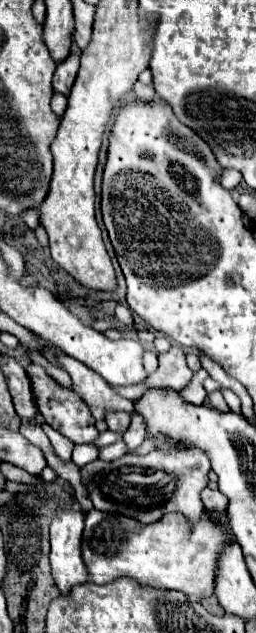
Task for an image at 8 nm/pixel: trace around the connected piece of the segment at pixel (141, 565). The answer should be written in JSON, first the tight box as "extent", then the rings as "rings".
{"extent":[82,509,230,597],"rings":[[[92,509],[86,515],[86,527],[82,537],[82,557],[90,571],[90,581],[96,585],[108,585],[120,577],[138,581],[140,587],[176,589],[186,595],[210,597],[216,585],[218,559],[226,543],[230,541],[230,525],[226,513],[204,509],[192,533],[176,533],[178,525],[188,525],[182,513],[166,513],[156,523],[142,525],[140,521],[120,515],[102,513]]]}

